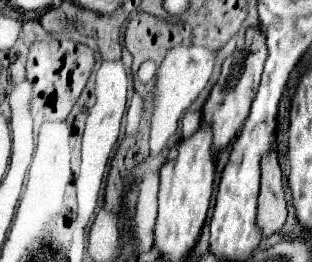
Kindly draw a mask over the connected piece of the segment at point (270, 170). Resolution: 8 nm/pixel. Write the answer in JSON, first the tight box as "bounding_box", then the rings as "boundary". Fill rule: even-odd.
{"bounding_box":[256,150,286,238],"boundary":[[[272,150],[262,160],[262,188],[258,198],[258,218],[256,224],[262,238],[276,234],[286,222],[286,196],[282,190],[282,172],[278,166],[276,150]]]}

